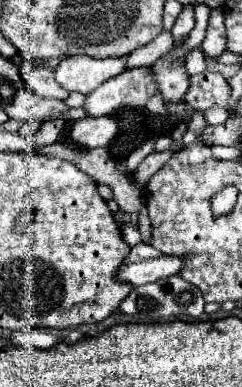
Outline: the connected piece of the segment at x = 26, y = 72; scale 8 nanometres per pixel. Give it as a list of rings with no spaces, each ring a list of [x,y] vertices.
[[[25,60],[23,66],[21,66],[21,76],[31,86],[33,94],[37,94],[41,98],[65,100],[69,96],[69,92],[55,82],[51,68],[39,68],[35,62]]]

